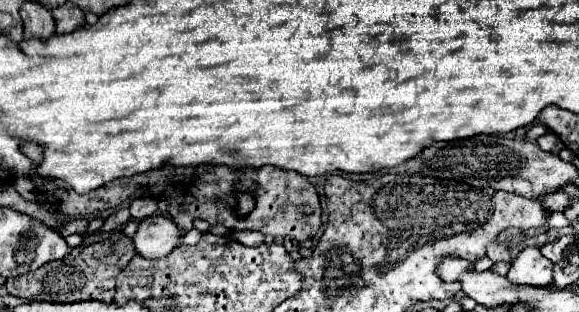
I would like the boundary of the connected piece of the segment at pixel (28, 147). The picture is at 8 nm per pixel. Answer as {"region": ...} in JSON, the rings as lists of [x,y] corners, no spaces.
{"region":[[[22,143],[22,153],[32,161],[34,167],[42,161],[42,145],[38,143]]]}

